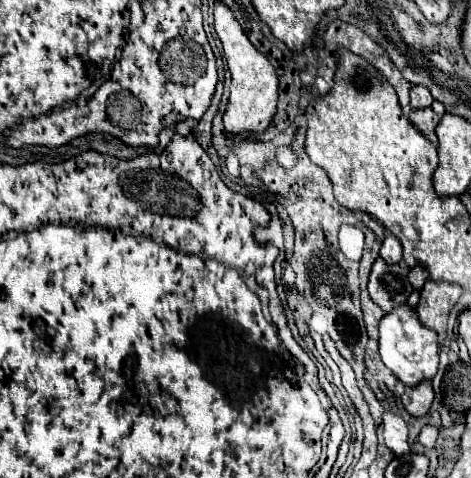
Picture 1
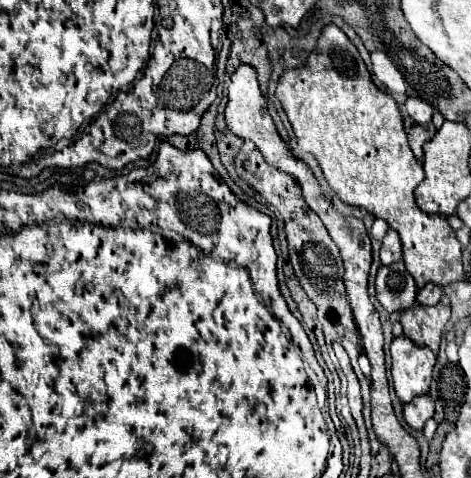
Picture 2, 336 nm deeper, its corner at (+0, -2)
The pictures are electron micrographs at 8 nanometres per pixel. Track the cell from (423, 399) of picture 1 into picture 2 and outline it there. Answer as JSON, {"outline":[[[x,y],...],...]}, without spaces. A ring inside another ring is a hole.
{"outline":[[[428,394],[418,396],[416,400],[404,404],[404,420],[408,422],[410,428],[422,430],[426,420],[430,420],[434,414],[434,402],[430,400]]]}

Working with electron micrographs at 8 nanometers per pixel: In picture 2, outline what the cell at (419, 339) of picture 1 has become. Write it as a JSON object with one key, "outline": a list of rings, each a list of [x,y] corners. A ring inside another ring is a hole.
{"outline":[[[398,336],[390,346],[392,356],[392,382],[396,396],[402,404],[412,402],[416,396],[426,394],[432,382],[432,368],[436,356],[424,346],[416,346],[406,336]]]}

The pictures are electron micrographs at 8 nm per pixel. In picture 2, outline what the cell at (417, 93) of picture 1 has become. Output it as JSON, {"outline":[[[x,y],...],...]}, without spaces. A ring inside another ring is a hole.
{"outline":[[[410,96],[406,100],[406,108],[408,108],[408,116],[418,124],[428,124],[432,120],[432,106],[420,98]]]}

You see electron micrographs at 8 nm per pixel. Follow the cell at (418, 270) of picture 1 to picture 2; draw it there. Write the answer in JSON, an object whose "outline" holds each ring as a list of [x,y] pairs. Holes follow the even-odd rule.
{"outline":[[[426,284],[424,288],[418,290],[418,304],[422,306],[432,306],[432,304],[438,304],[442,298],[442,290],[434,284]]]}

